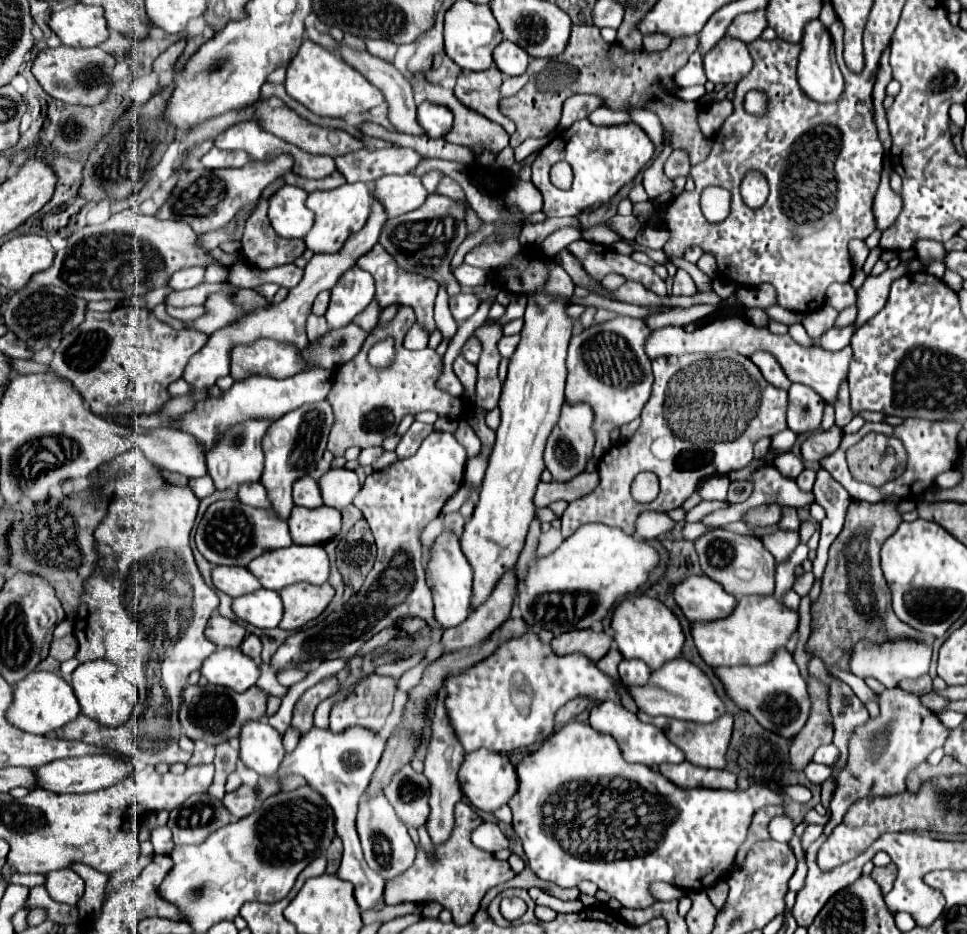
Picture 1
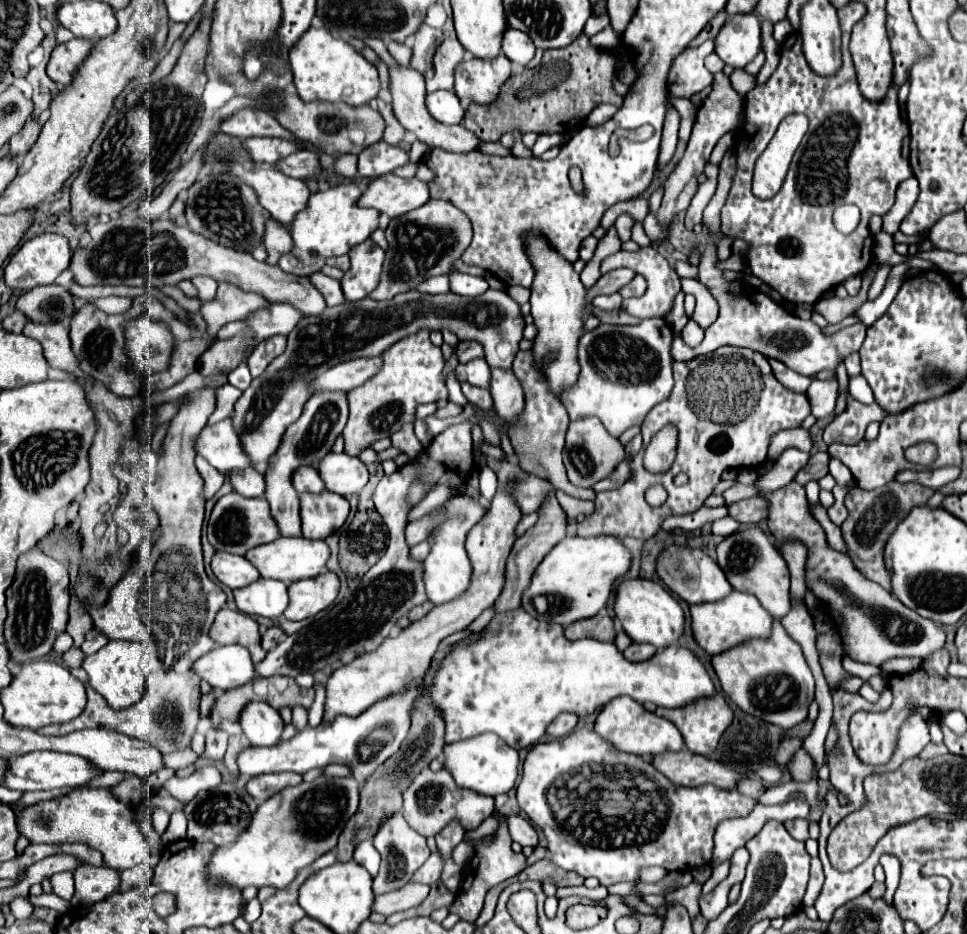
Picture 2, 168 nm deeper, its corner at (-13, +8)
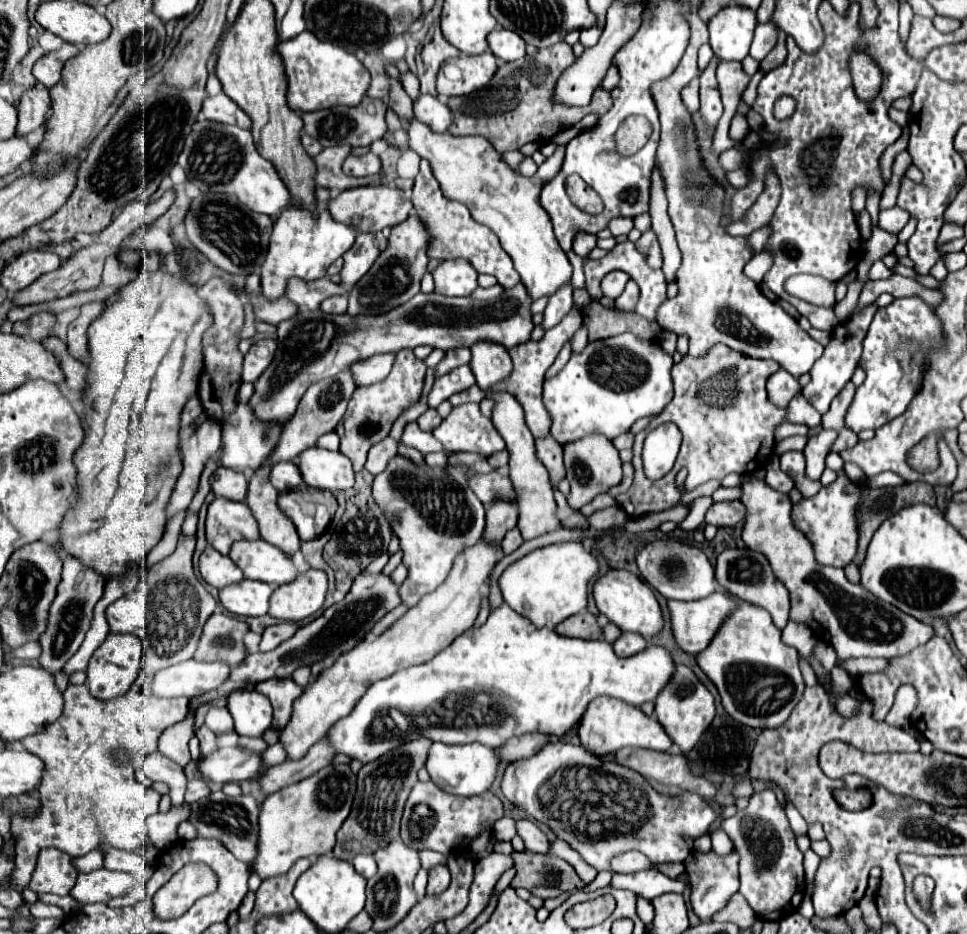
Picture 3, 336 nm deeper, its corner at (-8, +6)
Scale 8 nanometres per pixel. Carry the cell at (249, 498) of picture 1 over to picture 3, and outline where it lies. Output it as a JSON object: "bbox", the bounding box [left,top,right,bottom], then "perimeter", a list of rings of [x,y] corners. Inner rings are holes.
{"bbox":[209,466,247,502],"perimeter":[[[217,466],[209,478],[209,484],[215,496],[223,496],[227,500],[243,502],[247,496],[247,474],[225,466]]]}

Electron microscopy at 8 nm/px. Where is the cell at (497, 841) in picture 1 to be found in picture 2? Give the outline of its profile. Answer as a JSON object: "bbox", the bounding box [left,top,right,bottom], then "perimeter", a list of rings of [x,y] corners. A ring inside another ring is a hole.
{"bbox":[508,816,538,846],"perimeter":[[[508,816],[508,830],[510,830],[512,840],[518,842],[520,846],[536,846],[538,844],[536,830],[522,816]]]}

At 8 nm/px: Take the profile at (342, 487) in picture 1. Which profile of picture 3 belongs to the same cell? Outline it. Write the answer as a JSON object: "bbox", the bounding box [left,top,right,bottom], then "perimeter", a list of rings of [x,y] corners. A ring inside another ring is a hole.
{"bbox":[297,448,355,490],"perimeter":[[[307,448],[299,454],[297,468],[303,476],[303,482],[313,488],[323,490],[345,490],[355,482],[355,474],[349,458],[341,452],[323,450],[323,448]]]}

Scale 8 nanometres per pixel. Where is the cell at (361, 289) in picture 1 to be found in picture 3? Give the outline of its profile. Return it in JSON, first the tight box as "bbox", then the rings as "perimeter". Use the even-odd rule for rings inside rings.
{"bbox":[341,234,379,286],"perimeter":[[[359,234],[355,238],[355,244],[343,254],[345,266],[341,270],[343,284],[353,286],[367,270],[373,266],[375,258],[379,256],[379,248],[375,246],[375,236],[373,234]]]}

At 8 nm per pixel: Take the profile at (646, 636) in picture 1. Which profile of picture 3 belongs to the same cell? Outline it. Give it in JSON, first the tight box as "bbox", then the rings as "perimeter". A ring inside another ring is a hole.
{"bbox":[593,570,663,638],"perimeter":[[[609,570],[605,576],[601,576],[593,584],[593,598],[599,612],[605,614],[623,632],[637,632],[643,638],[651,638],[663,628],[663,616],[655,594],[643,580],[639,580],[639,576],[627,570]]]}

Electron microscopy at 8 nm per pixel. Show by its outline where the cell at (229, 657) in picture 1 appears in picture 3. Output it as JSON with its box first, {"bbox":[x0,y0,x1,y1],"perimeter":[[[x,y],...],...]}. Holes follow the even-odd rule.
{"bbox":[151,660,231,698],"perimeter":[[[187,660],[155,672],[151,692],[155,692],[155,696],[159,698],[193,698],[203,692],[215,690],[229,676],[229,672],[231,668],[225,662]]]}

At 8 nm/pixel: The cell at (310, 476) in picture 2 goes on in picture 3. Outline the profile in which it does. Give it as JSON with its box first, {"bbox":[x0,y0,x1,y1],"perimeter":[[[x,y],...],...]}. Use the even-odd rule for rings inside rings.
{"bbox":[269,462,303,490],"perimeter":[[[275,462],[269,466],[269,482],[279,490],[291,490],[303,482],[299,468],[293,462]]]}

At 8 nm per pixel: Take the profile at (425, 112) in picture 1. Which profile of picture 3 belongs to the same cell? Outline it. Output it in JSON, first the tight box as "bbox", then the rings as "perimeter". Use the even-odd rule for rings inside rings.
{"bbox":[413,94,451,132],"perimeter":[[[423,94],[417,98],[413,104],[415,110],[415,120],[427,124],[435,132],[445,132],[451,124],[451,112],[445,102],[441,102],[437,96]]]}

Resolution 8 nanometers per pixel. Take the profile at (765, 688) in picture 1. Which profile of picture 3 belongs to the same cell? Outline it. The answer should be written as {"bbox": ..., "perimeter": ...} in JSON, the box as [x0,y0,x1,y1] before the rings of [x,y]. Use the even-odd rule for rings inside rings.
{"bbox":[697,598,805,728],"perimeter":[[[731,598],[737,602],[737,608],[731,612],[731,616],[727,616],[727,622],[723,622],[723,626],[719,628],[719,634],[715,634],[711,646],[697,654],[697,664],[717,686],[723,708],[731,718],[751,728],[777,728],[789,718],[791,710],[797,706],[805,690],[805,682],[799,670],[799,654],[795,648],[783,644],[781,630],[773,624],[767,610],[751,602],[743,602],[741,598]]]}

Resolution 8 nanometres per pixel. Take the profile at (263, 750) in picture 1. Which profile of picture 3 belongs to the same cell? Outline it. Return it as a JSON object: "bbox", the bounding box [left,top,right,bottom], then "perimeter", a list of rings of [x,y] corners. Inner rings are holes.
{"bbox":[227,690,273,736],"perimeter":[[[235,690],[227,696],[227,708],[241,736],[261,736],[273,720],[271,702],[257,690]]]}

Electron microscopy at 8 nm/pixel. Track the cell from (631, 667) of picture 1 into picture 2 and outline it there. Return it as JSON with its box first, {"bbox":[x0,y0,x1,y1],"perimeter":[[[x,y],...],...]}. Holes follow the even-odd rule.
{"bbox":[624,644,656,662],"perimeter":[[[630,644],[624,650],[624,658],[630,662],[644,662],[650,660],[656,654],[656,648],[652,644]]]}

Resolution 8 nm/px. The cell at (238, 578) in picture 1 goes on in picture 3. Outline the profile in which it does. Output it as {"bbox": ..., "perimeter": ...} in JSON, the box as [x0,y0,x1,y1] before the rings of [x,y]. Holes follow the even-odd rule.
{"bbox":[199,546,243,588],"perimeter":[[[207,546],[199,558],[199,572],[201,578],[215,586],[215,588],[225,588],[233,582],[239,582],[243,578],[243,572],[231,562],[229,556],[219,554],[213,546]]]}

